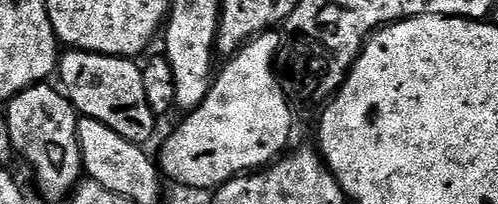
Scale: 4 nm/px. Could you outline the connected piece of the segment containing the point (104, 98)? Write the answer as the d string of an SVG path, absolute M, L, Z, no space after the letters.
M67 50L57 65L57 76L63 79L67 99L84 117L99 119L129 142L142 146L154 134L157 114L147 97L143 69L134 59Z

